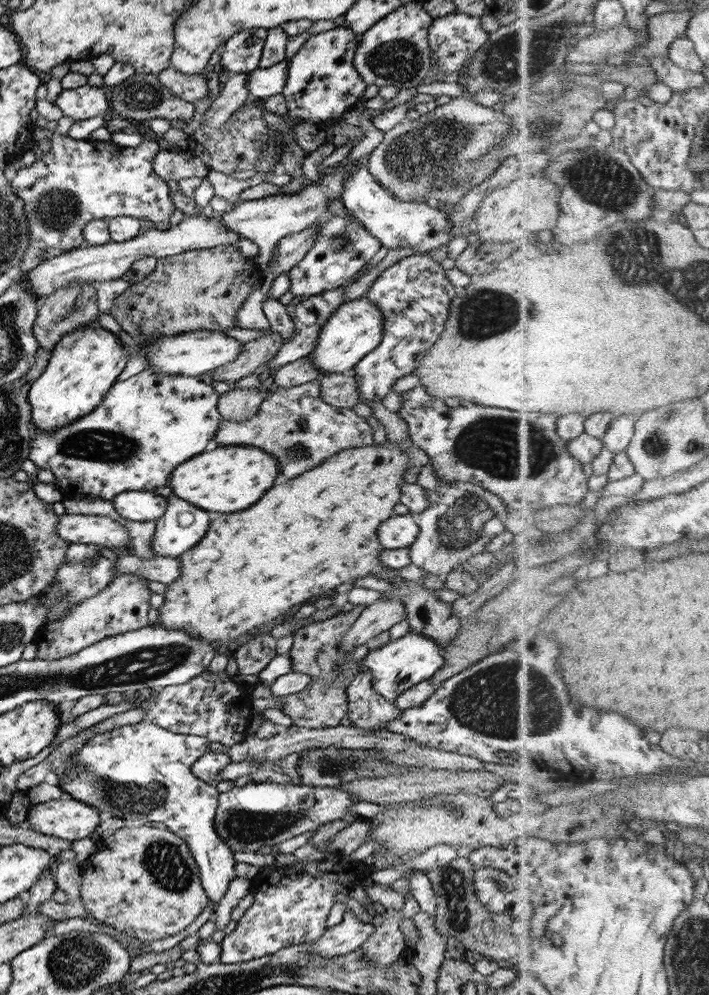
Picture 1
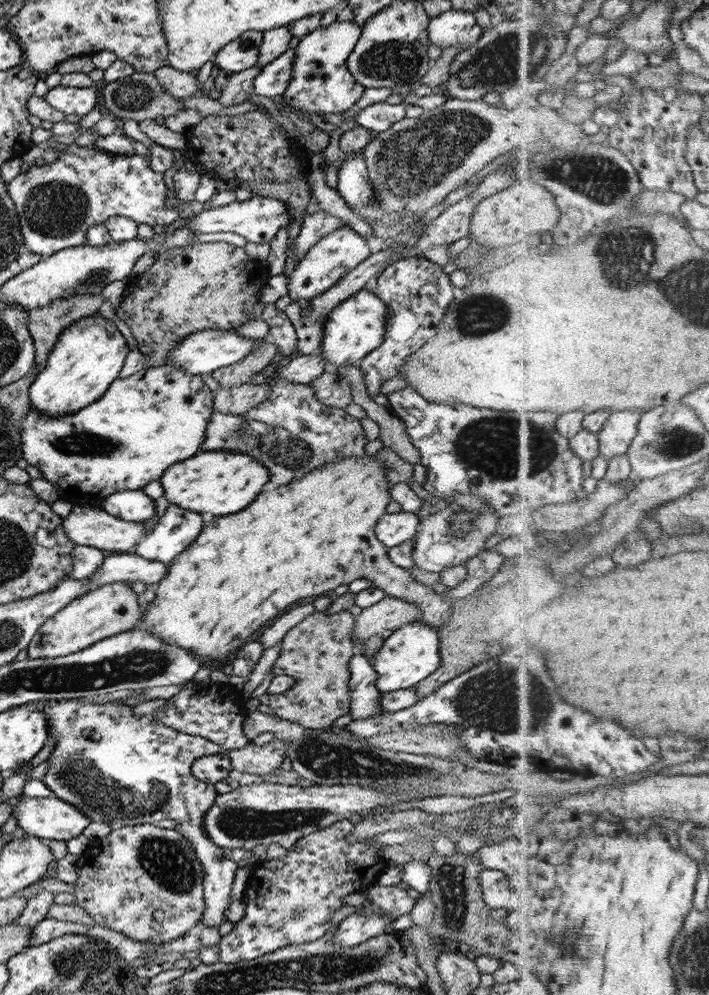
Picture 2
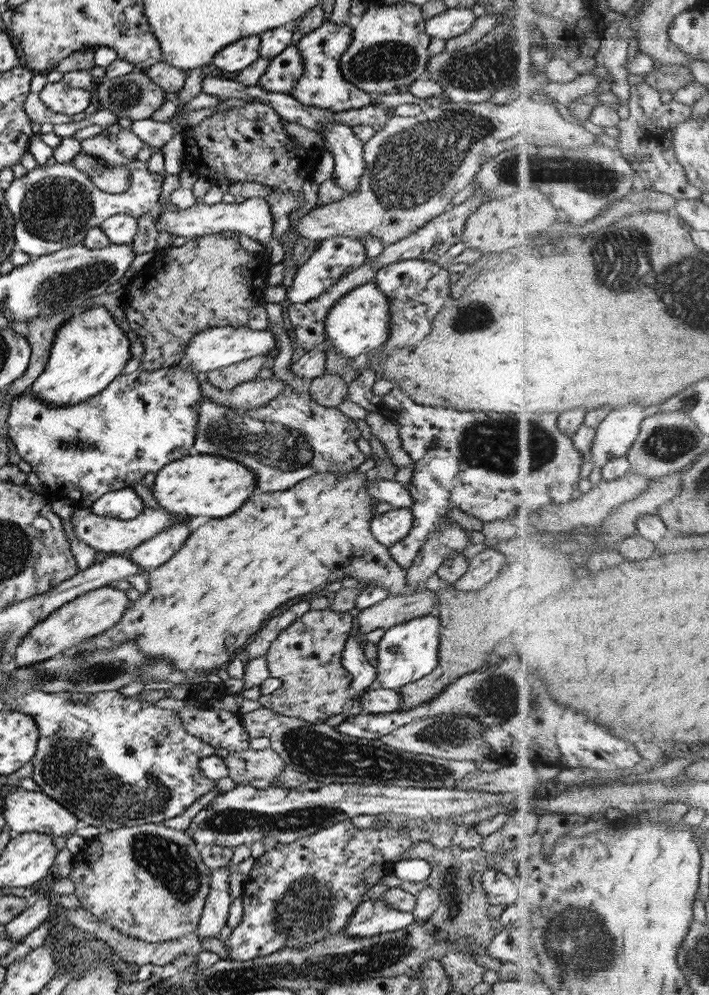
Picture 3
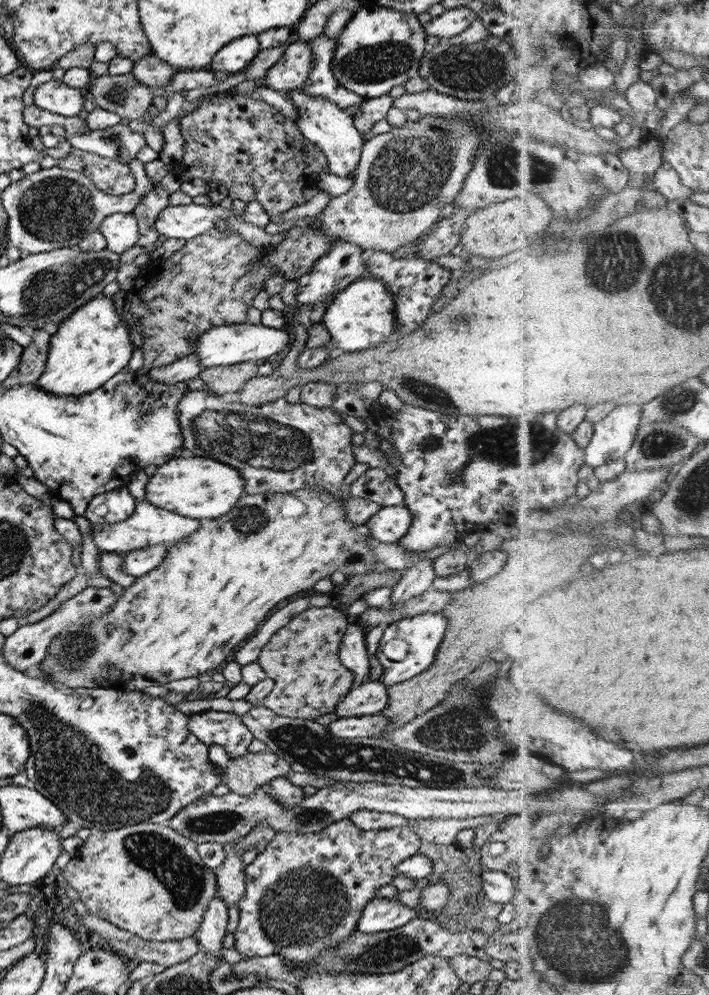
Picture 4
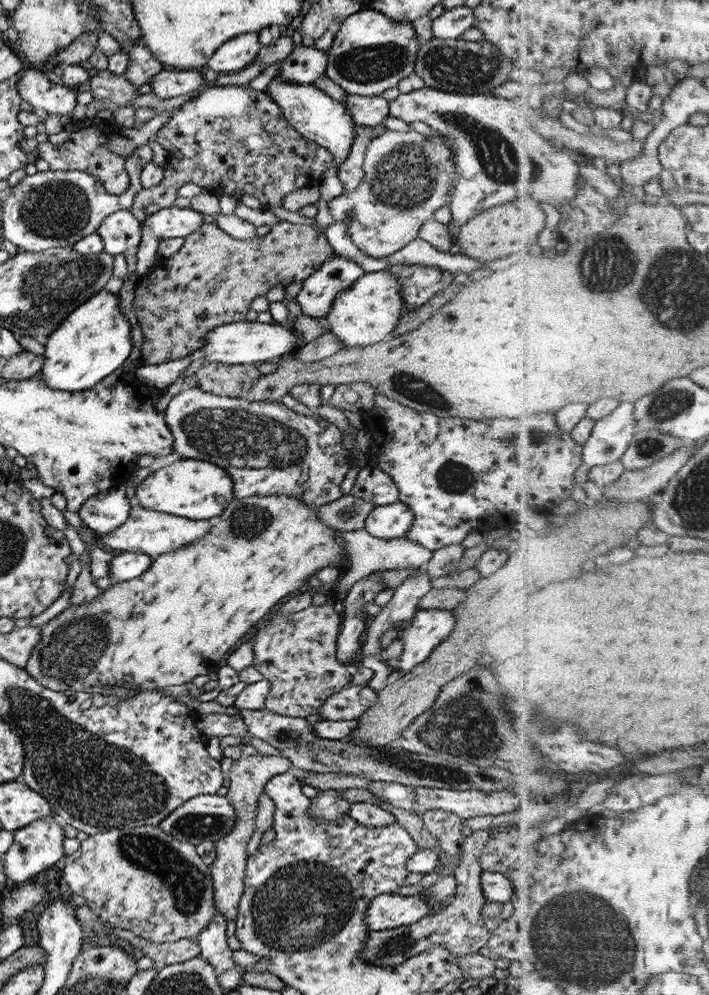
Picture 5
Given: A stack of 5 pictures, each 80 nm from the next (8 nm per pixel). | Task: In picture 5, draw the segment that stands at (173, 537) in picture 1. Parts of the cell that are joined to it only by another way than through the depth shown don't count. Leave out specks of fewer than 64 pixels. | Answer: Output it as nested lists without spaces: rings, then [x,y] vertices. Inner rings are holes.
[[[114,552],[108,561],[108,578],[112,582],[130,581],[146,570],[152,558],[137,552]]]

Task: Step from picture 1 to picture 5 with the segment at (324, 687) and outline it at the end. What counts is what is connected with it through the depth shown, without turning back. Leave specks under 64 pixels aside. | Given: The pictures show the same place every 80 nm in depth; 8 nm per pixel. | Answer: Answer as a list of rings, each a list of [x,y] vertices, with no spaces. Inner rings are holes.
[[[335,603],[309,605],[307,608],[292,612],[267,615],[256,626],[252,635],[251,666],[270,684],[265,695],[264,708],[281,716],[305,719],[309,715],[319,714],[319,706],[333,694],[347,687],[351,680],[352,670],[336,660],[336,636],[340,631],[341,614]]]

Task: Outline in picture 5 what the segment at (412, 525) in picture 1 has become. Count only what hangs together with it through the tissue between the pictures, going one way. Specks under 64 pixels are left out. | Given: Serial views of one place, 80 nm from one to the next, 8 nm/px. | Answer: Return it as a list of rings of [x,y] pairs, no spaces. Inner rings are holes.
[[[394,502],[383,506],[374,505],[362,526],[371,536],[389,540],[403,537],[411,526],[413,513],[406,504]]]

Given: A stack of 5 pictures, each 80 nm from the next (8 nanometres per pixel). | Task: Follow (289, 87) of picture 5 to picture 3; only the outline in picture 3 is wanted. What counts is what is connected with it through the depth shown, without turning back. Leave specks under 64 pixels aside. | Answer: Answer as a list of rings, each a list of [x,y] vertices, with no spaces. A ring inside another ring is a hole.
[[[333,121],[316,130],[322,136],[322,147],[329,151],[333,157],[332,171],[333,181],[343,190],[343,196],[349,196],[355,192],[358,180],[363,170],[362,142],[355,136],[352,127],[345,123]]]

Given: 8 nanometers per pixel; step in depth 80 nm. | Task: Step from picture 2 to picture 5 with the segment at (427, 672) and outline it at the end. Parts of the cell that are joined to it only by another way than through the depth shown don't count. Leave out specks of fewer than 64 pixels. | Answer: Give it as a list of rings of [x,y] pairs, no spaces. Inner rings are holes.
[[[429,609],[415,611],[409,621],[403,621],[397,624],[391,624],[390,627],[380,636],[379,662],[385,666],[397,668],[397,670],[389,670],[394,674],[395,678],[409,674],[411,669],[419,663],[426,660],[426,656],[437,646],[444,638],[450,635],[450,632],[456,626],[456,618],[451,611],[441,609]],[[392,640],[397,644],[401,644],[401,654],[396,658],[388,657],[384,651],[384,647]]]

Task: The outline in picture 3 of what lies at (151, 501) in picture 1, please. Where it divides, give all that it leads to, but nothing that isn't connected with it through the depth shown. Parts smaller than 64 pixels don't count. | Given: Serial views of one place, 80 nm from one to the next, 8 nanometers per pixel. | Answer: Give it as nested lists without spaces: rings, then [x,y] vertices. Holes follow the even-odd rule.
[[[132,488],[106,492],[87,508],[97,516],[109,516],[119,520],[135,518],[143,508],[141,499]]]

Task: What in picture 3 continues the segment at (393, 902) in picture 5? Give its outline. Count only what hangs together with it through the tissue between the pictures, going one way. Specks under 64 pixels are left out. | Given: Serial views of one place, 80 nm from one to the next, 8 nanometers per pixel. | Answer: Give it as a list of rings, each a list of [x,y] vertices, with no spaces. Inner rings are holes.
[[[365,899],[358,904],[341,933],[362,939],[396,931],[413,922],[410,912],[395,910],[381,899]]]

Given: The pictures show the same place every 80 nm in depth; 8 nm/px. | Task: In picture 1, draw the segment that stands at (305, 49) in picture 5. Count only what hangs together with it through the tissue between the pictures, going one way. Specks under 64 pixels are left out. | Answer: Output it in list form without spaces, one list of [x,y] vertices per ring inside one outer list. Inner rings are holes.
[[[283,57],[279,62],[268,66],[255,67],[248,73],[246,87],[250,98],[267,99],[282,91],[287,78],[288,59]]]

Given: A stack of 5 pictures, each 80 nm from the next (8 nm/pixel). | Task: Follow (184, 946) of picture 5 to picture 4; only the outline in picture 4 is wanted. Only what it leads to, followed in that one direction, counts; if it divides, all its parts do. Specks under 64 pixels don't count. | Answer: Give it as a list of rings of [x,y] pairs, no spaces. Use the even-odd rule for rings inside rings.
[[[93,914],[79,915],[78,918],[78,922],[87,927],[87,930],[93,930],[111,943],[111,950],[117,952],[125,961],[135,958],[138,962],[171,967],[188,960],[201,950],[194,936],[169,941],[143,940]]]

